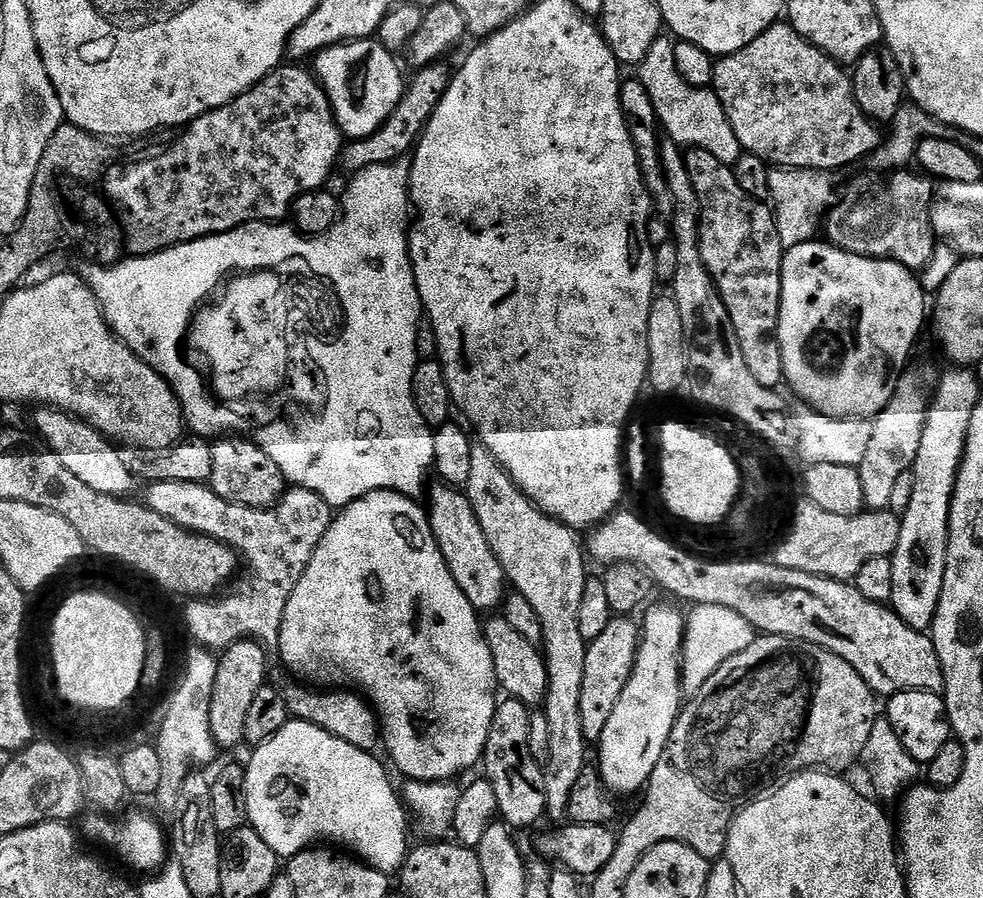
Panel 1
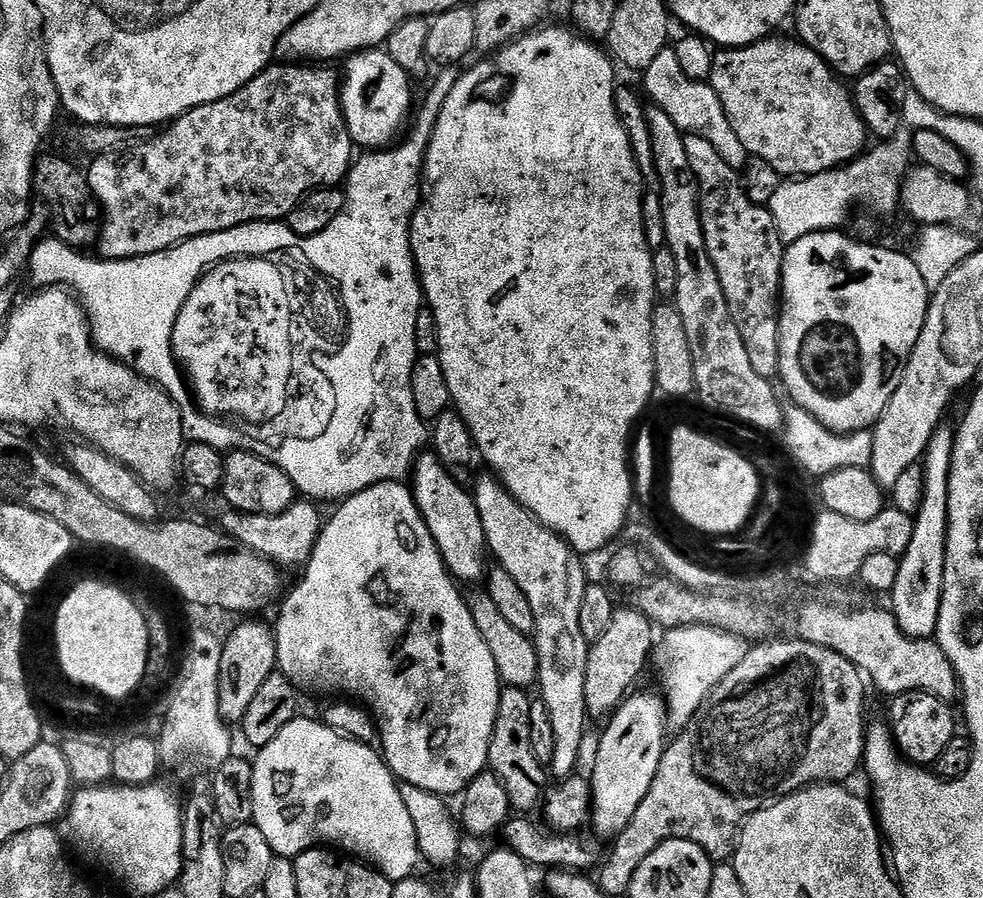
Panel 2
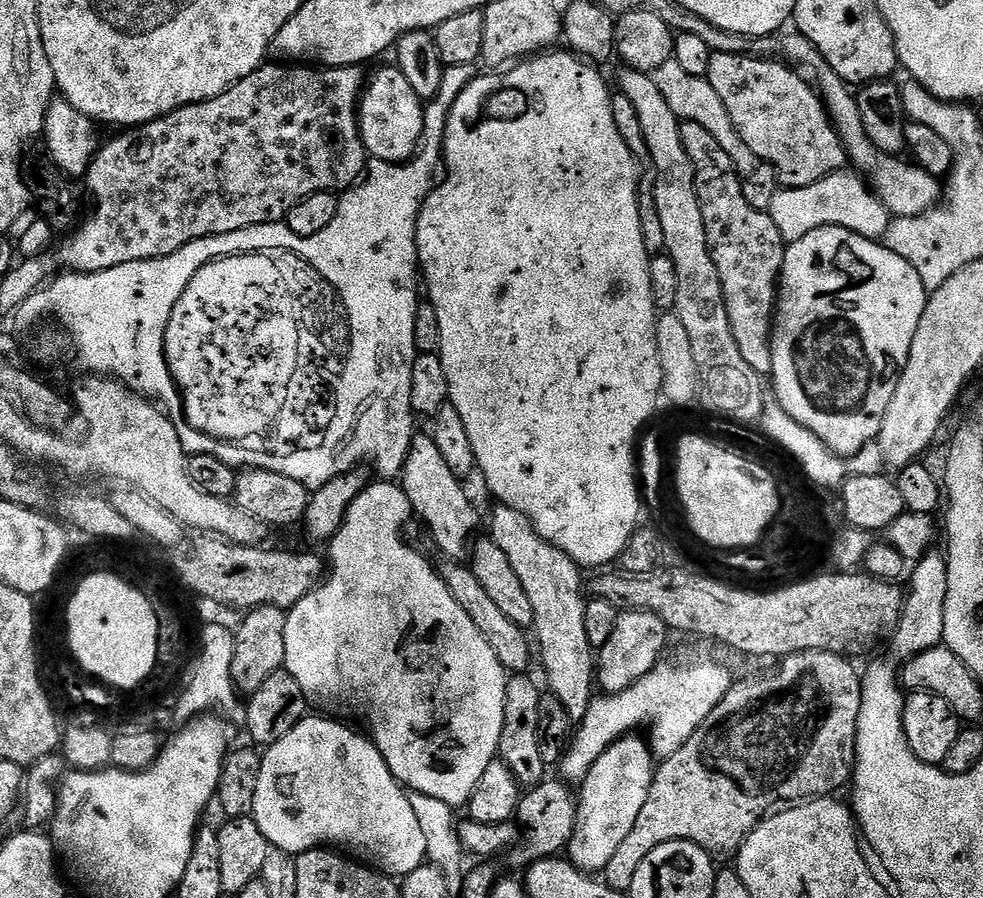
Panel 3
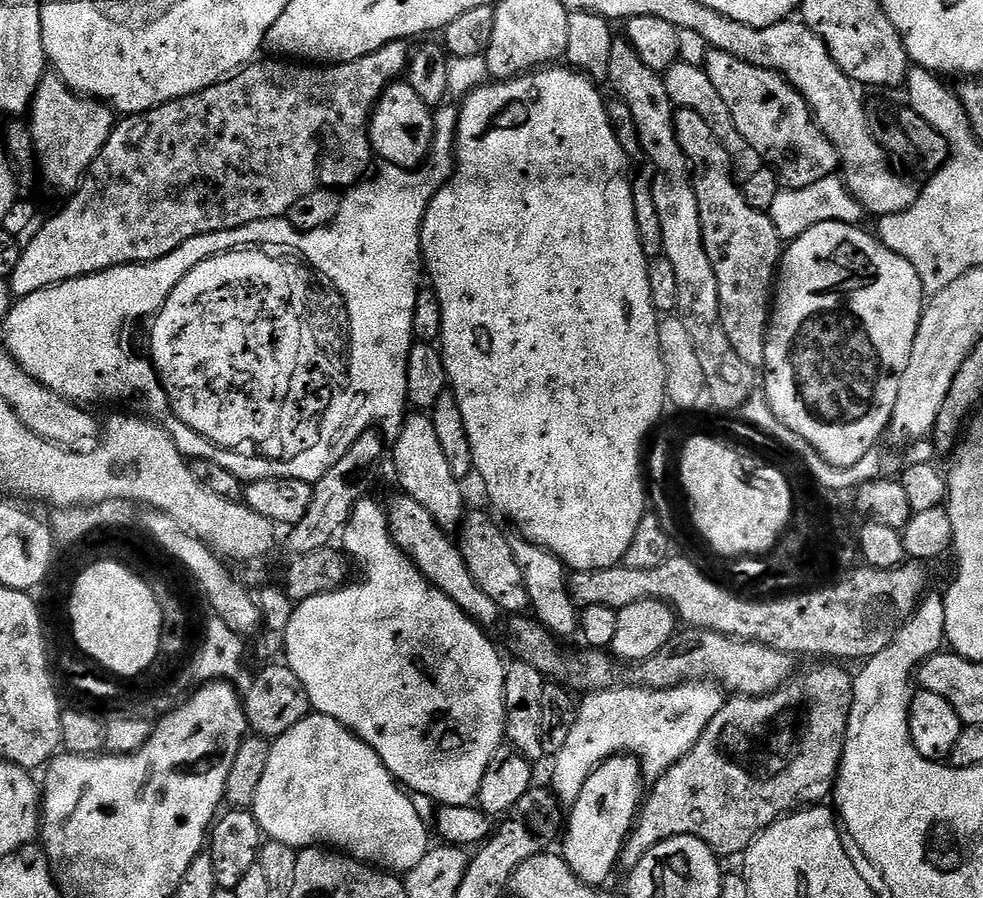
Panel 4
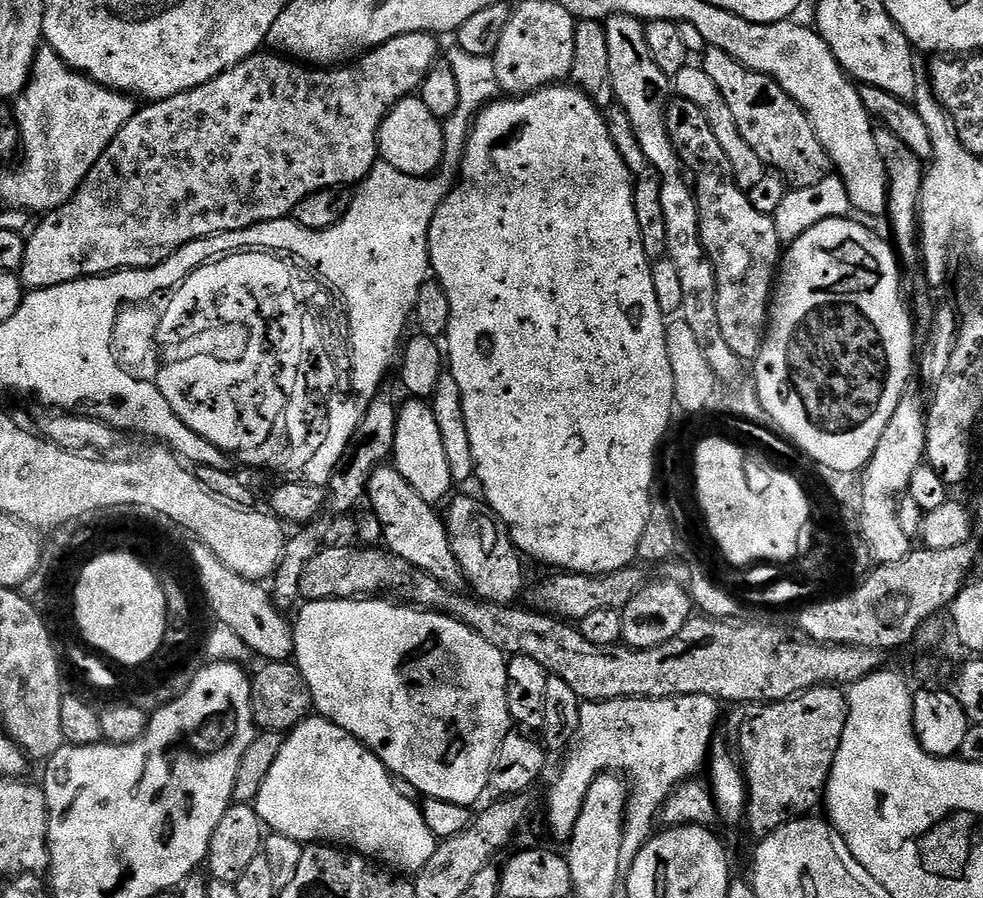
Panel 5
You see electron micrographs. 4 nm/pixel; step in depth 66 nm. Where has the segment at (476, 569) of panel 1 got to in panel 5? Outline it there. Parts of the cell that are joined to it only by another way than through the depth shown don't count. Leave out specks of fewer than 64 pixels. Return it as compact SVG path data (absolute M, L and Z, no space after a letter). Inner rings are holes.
M408 398L401 403L398 422L394 426L394 446L390 460L398 474L402 474L402 478L406 478L406 482L410 482L410 486L414 486L415 492L428 504L440 506L449 499L454 488L450 465L446 463L442 433L438 431L438 422L434 419L434 410L428 400Z

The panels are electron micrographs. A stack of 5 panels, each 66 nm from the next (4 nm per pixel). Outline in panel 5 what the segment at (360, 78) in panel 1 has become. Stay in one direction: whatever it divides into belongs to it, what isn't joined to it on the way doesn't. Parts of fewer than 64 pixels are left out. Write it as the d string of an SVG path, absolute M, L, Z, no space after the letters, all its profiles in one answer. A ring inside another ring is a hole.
M419 95L406 96L389 109L378 130L376 146L379 159L394 166L394 170L402 170L402 174L411 176L431 176L444 159L444 126L434 114L430 114Z

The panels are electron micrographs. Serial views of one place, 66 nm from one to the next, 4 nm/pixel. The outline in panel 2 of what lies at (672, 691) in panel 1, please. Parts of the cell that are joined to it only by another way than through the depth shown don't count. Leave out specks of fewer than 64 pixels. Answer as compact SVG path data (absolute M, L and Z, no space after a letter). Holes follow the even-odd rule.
M659 691L640 692L629 695L624 703L612 713L607 721L608 729L600 736L600 745L596 748L596 761L590 771L592 785L592 814L590 828L600 836L615 838L626 826L630 826L630 818L634 818L634 810L646 798L650 790L650 782L654 782L654 774L658 774L658 762L662 762L662 754L666 747L664 728L668 724L666 701Z

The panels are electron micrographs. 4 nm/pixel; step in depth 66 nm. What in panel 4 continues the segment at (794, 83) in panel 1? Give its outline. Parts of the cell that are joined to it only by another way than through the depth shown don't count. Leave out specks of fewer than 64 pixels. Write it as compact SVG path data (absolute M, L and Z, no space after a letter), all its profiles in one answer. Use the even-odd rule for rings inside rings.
M709 48L704 59L704 72L714 82L714 90L722 94L722 102L738 126L738 134L758 150L765 165L776 169L781 181L789 188L814 186L822 178L837 175L840 159L826 134L816 125L806 98L784 76L742 62L726 50Z

